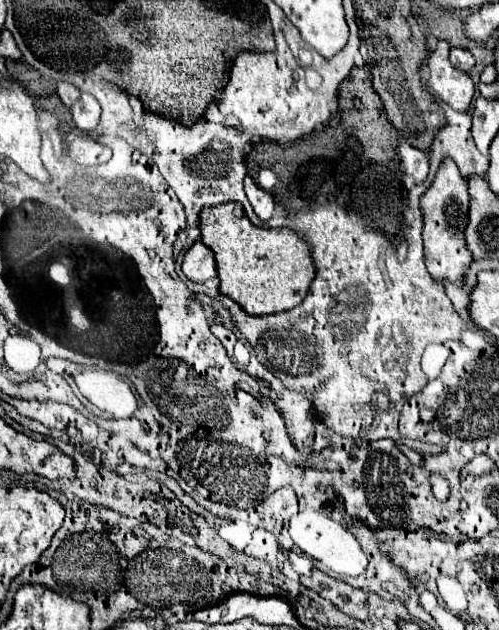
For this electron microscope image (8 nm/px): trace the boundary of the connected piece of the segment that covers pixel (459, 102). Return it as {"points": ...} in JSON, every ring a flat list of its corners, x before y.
{"points":[[438,40,434,52,428,58,430,78,428,88,442,102,450,104,458,112,468,112,474,98,474,84,468,74,456,70,450,60,450,44,446,40]]}

